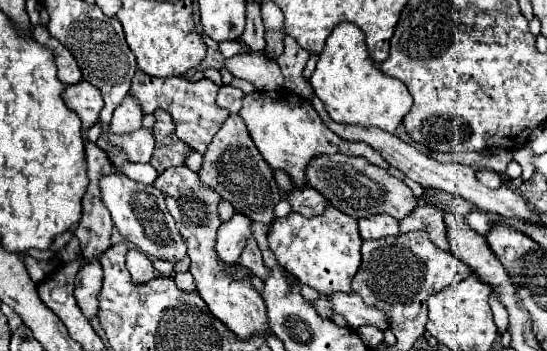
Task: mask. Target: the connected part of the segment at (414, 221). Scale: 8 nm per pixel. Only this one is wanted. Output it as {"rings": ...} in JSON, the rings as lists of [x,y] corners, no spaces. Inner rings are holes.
{"rings":[[[417,206],[413,214],[399,222],[401,234],[407,234],[411,230],[425,230],[435,246],[439,246],[441,250],[449,250],[447,226],[439,208],[435,210],[435,206]]]}

